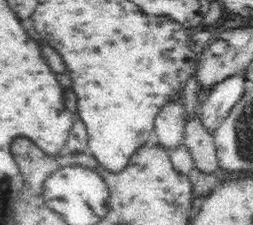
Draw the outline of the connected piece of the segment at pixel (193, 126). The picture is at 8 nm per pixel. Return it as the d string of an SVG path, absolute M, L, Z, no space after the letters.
M200 119L187 122L183 144L190 149L194 167L206 173L215 173L218 169L214 135L203 126Z

